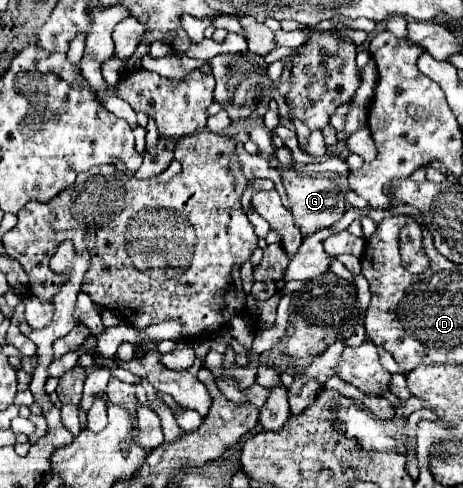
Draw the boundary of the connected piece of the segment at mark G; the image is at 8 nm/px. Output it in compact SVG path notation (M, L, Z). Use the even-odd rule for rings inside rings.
M284 170L282 172L282 182L286 188L286 194L292 204L292 214L296 220L296 226L304 236L310 236L322 228L332 226L342 218L346 212L346 192L336 184L332 178L324 176L300 176L294 170Z

